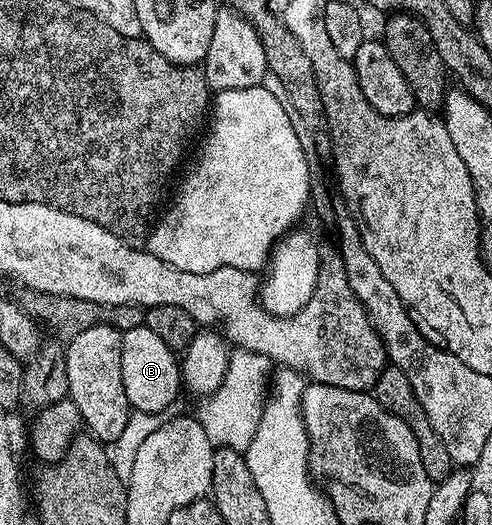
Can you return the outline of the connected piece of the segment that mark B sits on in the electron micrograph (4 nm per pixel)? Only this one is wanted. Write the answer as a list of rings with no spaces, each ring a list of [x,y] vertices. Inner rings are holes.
[[[148,327],[131,328],[122,333],[122,386],[126,386],[129,409],[138,412],[167,413],[176,395],[182,392],[177,353]]]

